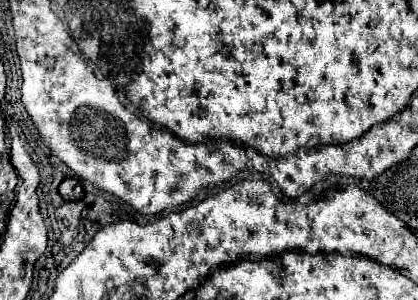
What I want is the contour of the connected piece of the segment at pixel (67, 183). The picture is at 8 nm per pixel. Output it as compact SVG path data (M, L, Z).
M69 177L59 185L59 193L65 201L79 201L83 197L83 185L79 179Z

